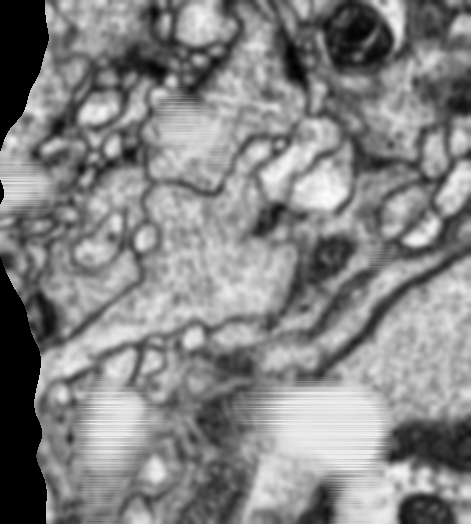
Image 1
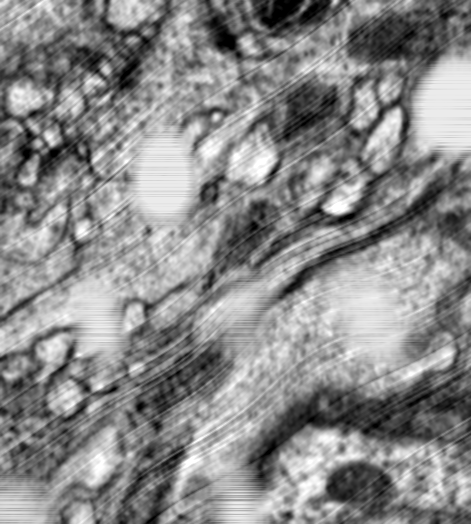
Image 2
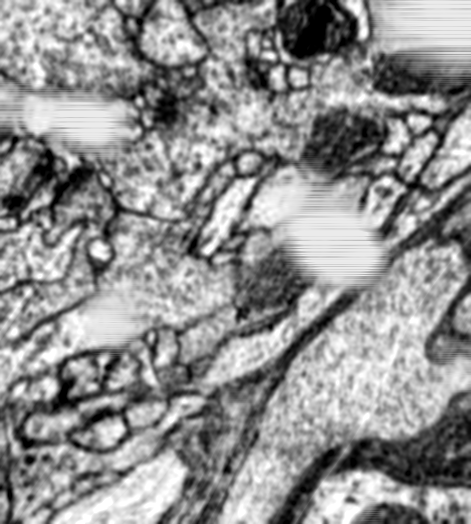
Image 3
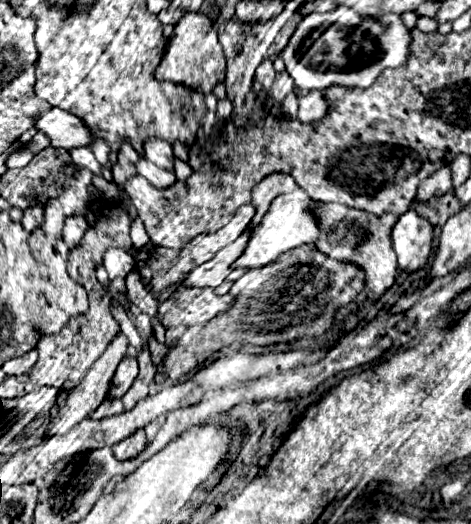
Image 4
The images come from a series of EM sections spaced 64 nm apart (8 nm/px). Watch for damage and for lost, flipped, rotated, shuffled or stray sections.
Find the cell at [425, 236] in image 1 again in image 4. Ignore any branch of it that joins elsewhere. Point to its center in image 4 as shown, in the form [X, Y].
[413, 240]

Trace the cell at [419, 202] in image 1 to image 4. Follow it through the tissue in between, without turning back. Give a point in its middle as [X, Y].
[357, 238]

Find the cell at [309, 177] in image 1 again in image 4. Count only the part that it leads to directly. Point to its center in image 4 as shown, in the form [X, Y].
[286, 225]

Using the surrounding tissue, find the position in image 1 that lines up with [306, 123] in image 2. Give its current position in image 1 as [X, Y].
[375, 163]

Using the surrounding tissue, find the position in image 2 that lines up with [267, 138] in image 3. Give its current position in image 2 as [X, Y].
[235, 99]

